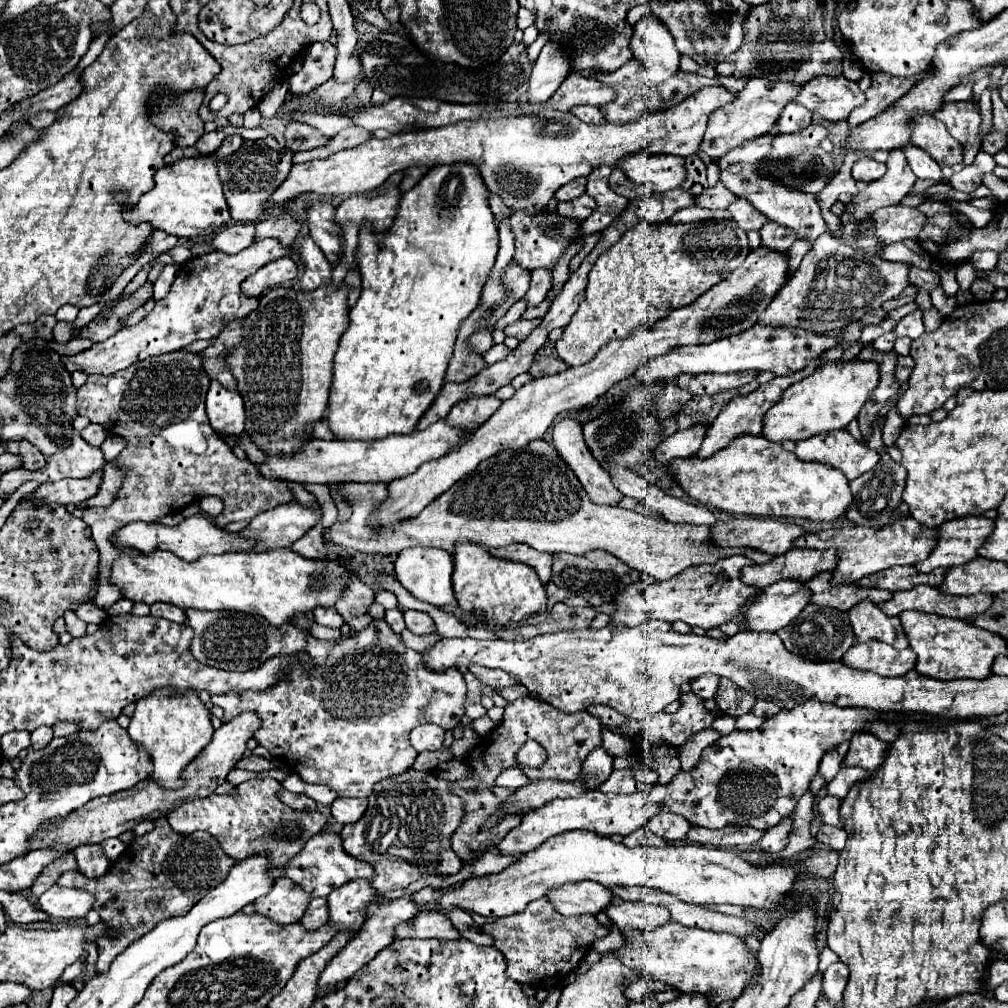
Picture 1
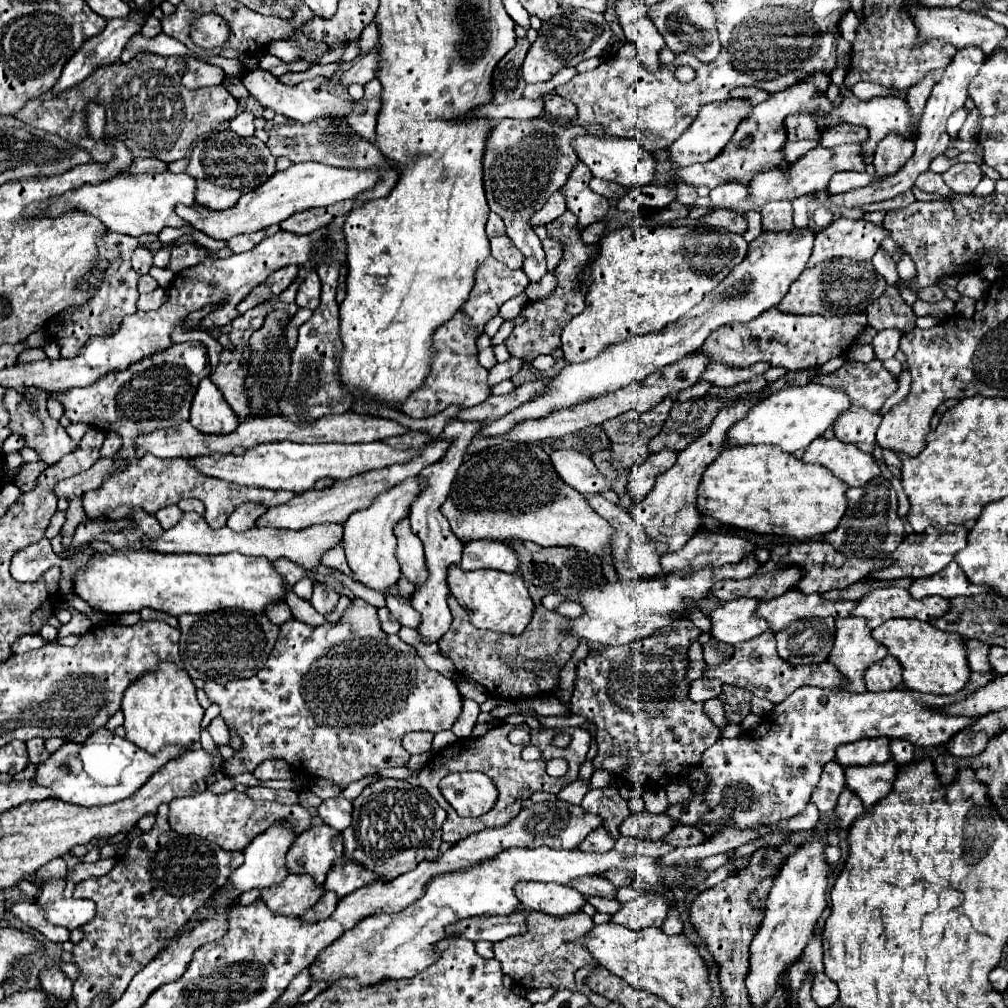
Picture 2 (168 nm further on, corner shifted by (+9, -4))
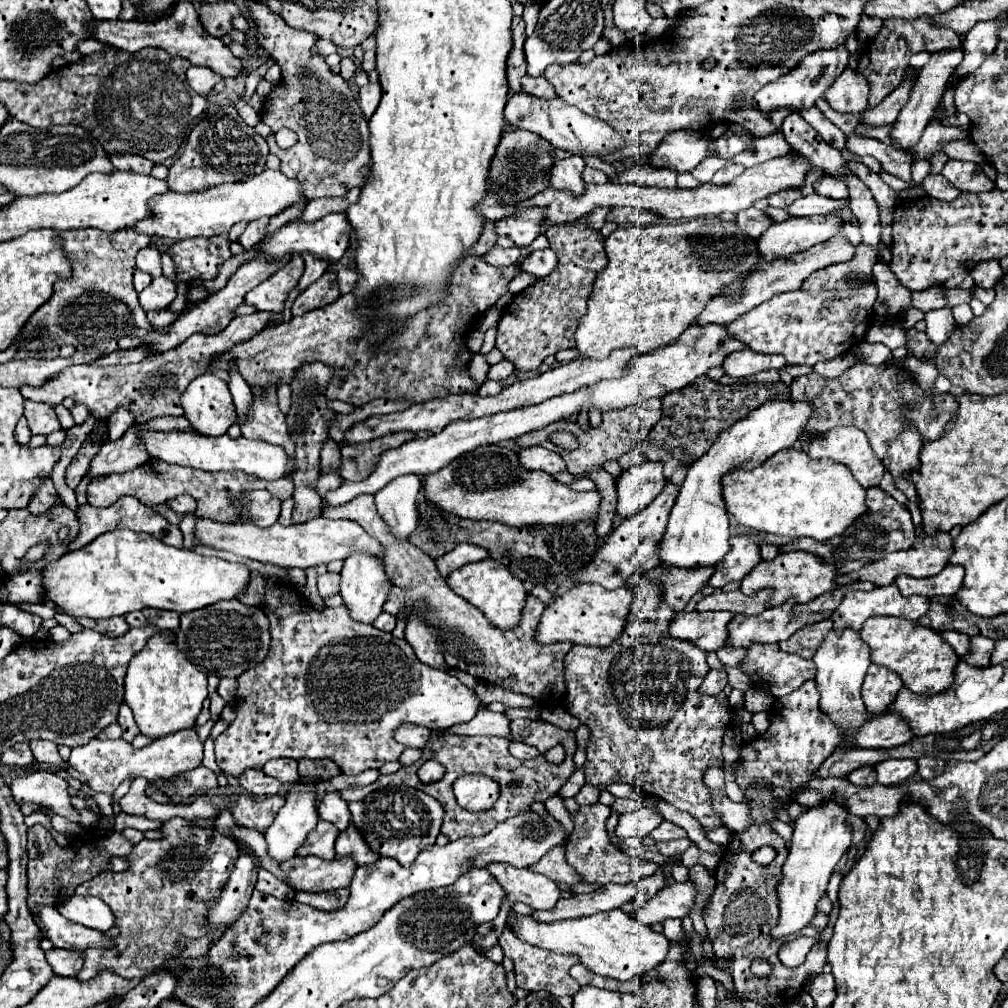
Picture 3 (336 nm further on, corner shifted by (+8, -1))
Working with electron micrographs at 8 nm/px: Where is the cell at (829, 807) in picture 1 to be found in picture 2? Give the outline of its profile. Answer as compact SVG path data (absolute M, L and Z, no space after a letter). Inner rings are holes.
M844 787L844 791L840 793L840 799L838 799L838 807L836 807L836 827L838 829L848 827L862 813L864 813L864 807L862 807L862 801L858 799L858 795L852 795L852 791L848 791L848 787Z

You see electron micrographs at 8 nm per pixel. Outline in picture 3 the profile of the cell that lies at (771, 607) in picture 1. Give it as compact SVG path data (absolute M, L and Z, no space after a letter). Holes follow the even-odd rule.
M681 612L671 622L669 634L679 640L691 640L701 650L719 650L727 642L727 630L733 612Z

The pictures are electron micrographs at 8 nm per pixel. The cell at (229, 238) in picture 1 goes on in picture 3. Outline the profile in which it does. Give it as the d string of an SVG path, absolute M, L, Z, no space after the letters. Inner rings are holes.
M265 216L263 220L255 220L255 224L247 224L245 232L239 236L239 244L241 244L245 250L249 250L249 248L253 248L255 244L259 244L259 240L263 240L263 236L267 234L267 224L269 224L267 216Z

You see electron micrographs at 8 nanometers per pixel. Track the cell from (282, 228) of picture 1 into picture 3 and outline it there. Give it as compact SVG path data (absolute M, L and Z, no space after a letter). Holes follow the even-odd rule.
M353 188L351 192L347 192L347 196L339 196L339 198L317 198L317 200L309 200L309 204L305 206L303 214L301 214L301 222L315 222L331 212L345 212L349 208L349 204L357 202L359 198L359 188Z

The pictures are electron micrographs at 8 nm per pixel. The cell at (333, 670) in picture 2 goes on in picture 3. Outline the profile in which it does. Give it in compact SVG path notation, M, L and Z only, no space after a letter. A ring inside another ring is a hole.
M267 582L267 592L265 592L265 600L261 604L261 608L267 612L269 620L271 620L271 648L269 648L269 654L267 658L263 660L263 664L259 664L259 668L253 668L253 670L247 670L243 672L239 678L237 678L237 694L235 694L235 708L237 708L237 718L235 722L215 740L215 758L217 758L217 764L219 768L227 774L227 776L233 776L233 778L239 778L245 770L249 768L263 768L267 760L273 760L273 758L293 758L293 760L301 760L301 758L329 758L333 760L343 774L361 774L363 770L369 770L369 768L381 768L383 764L391 762L391 760L399 760L399 756L403 754L405 746L399 744L395 740L395 730L401 726L401 724L417 724L417 726L425 726L425 728L431 728L431 730L447 730L449 726L453 724L461 724L461 722L469 722L477 710L483 708L483 704L479 702L479 698L475 696L473 690L469 690L465 684L461 684L455 676L443 672L443 670L437 670L437 668L431 668L423 662L417 660L413 648L409 646L407 640L401 640L401 638L395 638L391 632L379 632L373 624L363 624L363 622L357 622L349 616L349 608L345 606L339 606L339 608L325 608L325 610L315 610L311 608L307 602L301 602L305 600L299 592L295 592L293 586L287 586L287 584L273 584L273 582Z

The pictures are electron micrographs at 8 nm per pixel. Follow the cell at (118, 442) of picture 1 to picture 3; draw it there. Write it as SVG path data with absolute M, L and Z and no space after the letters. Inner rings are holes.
M119 408L119 410L107 420L109 440L119 440L119 438L131 428L131 424L135 424L135 418L131 416L131 412L125 412L123 408Z

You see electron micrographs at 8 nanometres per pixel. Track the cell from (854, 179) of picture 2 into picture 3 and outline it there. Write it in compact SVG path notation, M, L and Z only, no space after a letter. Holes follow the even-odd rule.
M823 174L819 180L815 180L813 188L817 194L829 198L845 198L849 194L849 186L845 184L845 180L831 174Z

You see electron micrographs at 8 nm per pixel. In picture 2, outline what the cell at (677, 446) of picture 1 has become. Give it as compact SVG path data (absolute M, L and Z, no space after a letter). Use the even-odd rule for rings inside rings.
M660 451L656 455L650 455L644 463L634 465L630 469L630 479L628 479L628 495L634 501L642 501L648 491L654 487L656 477L662 475L666 469L670 469L676 463L676 453L674 451Z

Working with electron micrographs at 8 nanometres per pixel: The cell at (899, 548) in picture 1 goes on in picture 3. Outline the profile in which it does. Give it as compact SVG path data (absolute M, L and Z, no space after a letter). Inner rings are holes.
M803 550L781 552L777 558L773 558L769 562L759 562L741 580L741 590L743 590L743 594L757 594L763 588L773 588L773 598L771 598L769 606L779 606L787 598L795 598L799 604L803 604L803 602L809 602L809 600L813 600L825 592L835 590L837 588L837 584L835 584L837 576L839 576L839 572L835 570L833 564L821 562L811 552L803 552Z

